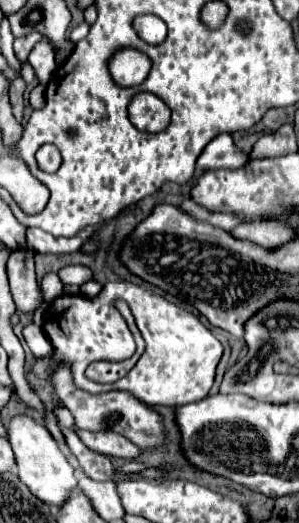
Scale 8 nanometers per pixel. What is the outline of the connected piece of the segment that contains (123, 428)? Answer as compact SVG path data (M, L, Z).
M61 365L57 369L57 377L53 377L53 389L59 397L61 404L69 409L75 417L75 427L79 429L89 429L89 431L115 431L133 443L137 443L141 449L157 449L165 443L165 425L163 417L151 407L151 405L141 405L137 397L125 391L110 391L91 395L81 389L75 389L73 377L69 377L69 369Z

